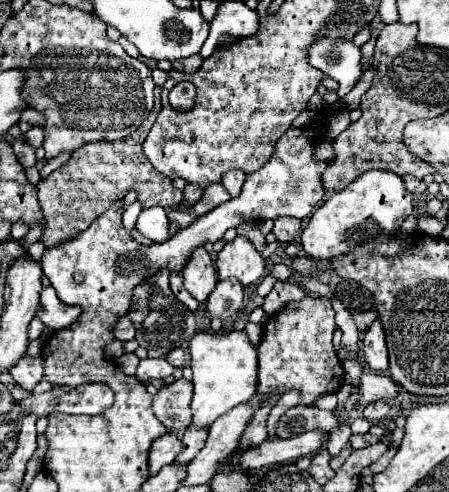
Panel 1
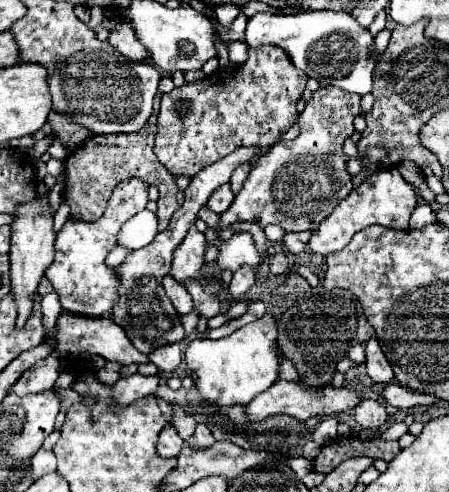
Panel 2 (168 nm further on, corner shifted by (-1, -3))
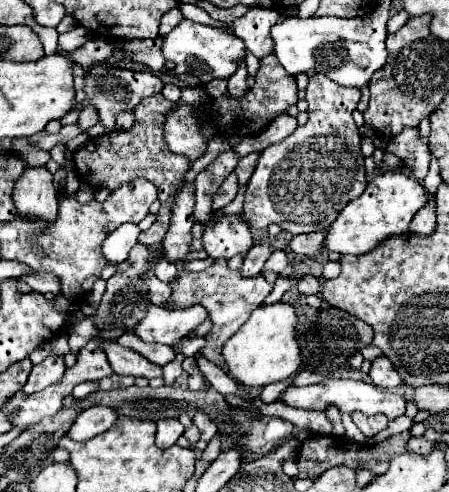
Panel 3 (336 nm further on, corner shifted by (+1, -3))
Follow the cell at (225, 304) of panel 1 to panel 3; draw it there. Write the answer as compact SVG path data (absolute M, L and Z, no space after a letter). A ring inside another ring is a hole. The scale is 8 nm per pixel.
M262 241L258 245L252 247L252 251L248 251L244 265L242 265L242 275L244 277L254 277L262 271L266 259L274 253L274 245L270 241Z

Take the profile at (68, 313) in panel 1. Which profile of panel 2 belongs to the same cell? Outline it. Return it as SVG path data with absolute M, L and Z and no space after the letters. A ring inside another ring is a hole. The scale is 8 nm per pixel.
M62 311L56 319L54 327L54 337L56 337L56 351L60 351L66 357L88 357L88 355L100 355L108 361L116 361L120 365L130 365L130 363L146 363L148 357L142 355L140 351L134 349L122 327L118 327L112 319L108 317L88 317L88 315L78 315L78 313L66 313Z

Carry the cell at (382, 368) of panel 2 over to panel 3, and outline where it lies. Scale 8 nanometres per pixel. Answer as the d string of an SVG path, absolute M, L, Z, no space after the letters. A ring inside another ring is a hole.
M378 357L372 363L370 379L372 379L372 383L376 387L382 387L382 389L394 389L394 387L398 387L398 385L404 383L400 379L400 373L396 371L396 367L392 367L392 363L386 357Z

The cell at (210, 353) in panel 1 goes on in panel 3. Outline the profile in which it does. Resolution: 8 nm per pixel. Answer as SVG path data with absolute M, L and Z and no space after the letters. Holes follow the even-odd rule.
M284 301L260 305L258 309L254 309L250 319L226 341L222 349L228 375L246 387L264 387L268 383L282 381L294 375L302 365L296 325L296 311Z

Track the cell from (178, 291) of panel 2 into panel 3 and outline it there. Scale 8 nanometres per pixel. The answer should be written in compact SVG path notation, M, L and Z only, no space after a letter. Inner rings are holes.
M148 271L148 273L144 273L144 275L140 275L144 281L146 281L146 285L148 285L148 301L150 303L154 303L154 305L162 305L162 307L166 307L166 303L170 301L170 285L168 283L162 283L152 271Z

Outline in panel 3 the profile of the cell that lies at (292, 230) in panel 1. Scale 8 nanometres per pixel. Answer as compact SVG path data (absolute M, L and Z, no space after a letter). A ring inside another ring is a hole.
M316 231L316 233L308 233L308 235L294 235L294 239L290 241L290 249L294 249L294 253L298 255L306 255L306 257L314 257L324 249L324 231Z

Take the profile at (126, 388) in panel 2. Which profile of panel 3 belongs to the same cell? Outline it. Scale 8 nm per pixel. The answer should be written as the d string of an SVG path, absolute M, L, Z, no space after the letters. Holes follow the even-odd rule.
M104 405L98 407L90 407L84 413L78 415L76 423L70 427L68 435L74 441L88 441L104 431L108 431L116 421L116 413L114 409L108 409Z

